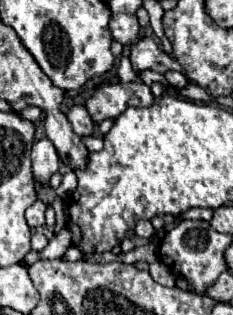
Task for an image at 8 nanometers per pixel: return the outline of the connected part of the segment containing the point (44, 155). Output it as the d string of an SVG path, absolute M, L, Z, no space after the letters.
M48 138L38 140L38 142L34 144L34 148L32 148L30 158L32 158L32 174L34 174L34 178L36 178L42 186L48 186L50 176L52 176L54 172L58 172L58 168L60 168L58 154L56 154L52 142L50 142Z

